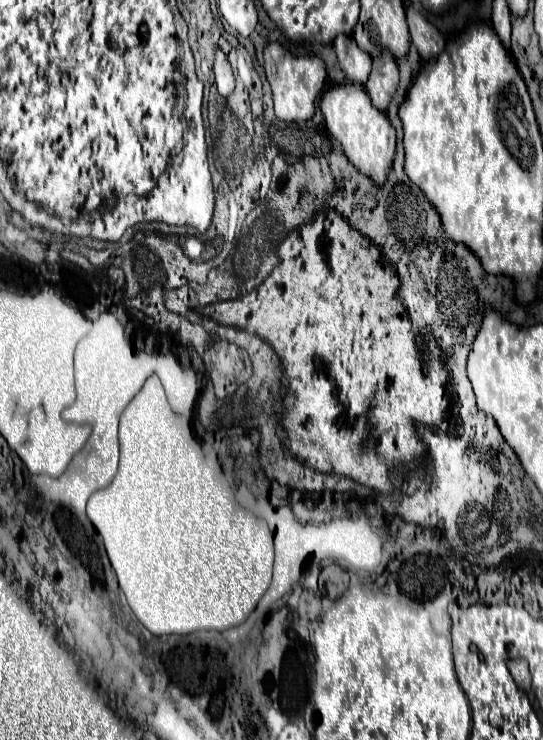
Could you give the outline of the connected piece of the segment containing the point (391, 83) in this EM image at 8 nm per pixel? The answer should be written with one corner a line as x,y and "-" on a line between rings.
389,52
373,58
373,72
365,84
365,90
377,110
381,112
387,110
391,98
397,92
397,84
399,84
399,72
395,58

